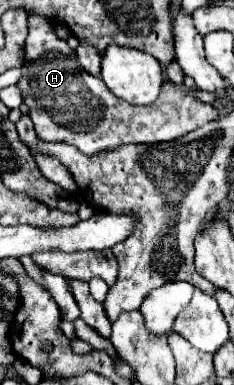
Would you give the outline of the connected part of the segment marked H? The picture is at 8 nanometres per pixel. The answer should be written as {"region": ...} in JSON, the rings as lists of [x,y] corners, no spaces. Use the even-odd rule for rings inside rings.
{"region":[[[28,16],[28,24],[30,34],[24,46],[26,56],[22,64],[22,78],[16,86],[22,92],[26,106],[38,106],[30,108],[28,114],[40,140],[64,142],[88,156],[94,156],[130,142],[170,142],[218,116],[218,110],[212,104],[204,104],[192,94],[170,88],[168,82],[164,82],[162,92],[152,106],[128,106],[128,102],[120,102],[120,98],[108,90],[102,78],[94,78],[82,70],[76,62],[74,50],[70,50],[70,46],[52,32],[52,22]]]}

